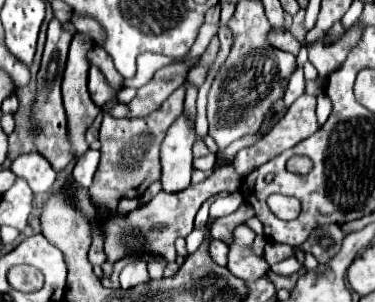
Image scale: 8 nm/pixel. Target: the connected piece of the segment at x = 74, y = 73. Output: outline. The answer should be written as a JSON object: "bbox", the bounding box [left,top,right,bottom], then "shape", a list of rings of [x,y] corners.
{"bbox":[63,33,101,157],"shape":[[[75,33],[73,41],[71,41],[71,49],[69,49],[69,59],[67,59],[67,67],[65,67],[65,75],[63,75],[63,105],[67,111],[67,123],[69,123],[69,137],[73,143],[73,153],[75,157],[83,155],[89,145],[85,141],[85,131],[87,127],[93,123],[93,119],[97,117],[97,113],[101,111],[99,105],[95,105],[89,97],[87,91],[87,71],[89,71],[89,61],[87,61],[87,53],[93,47],[93,39],[89,35],[83,33]]]}

